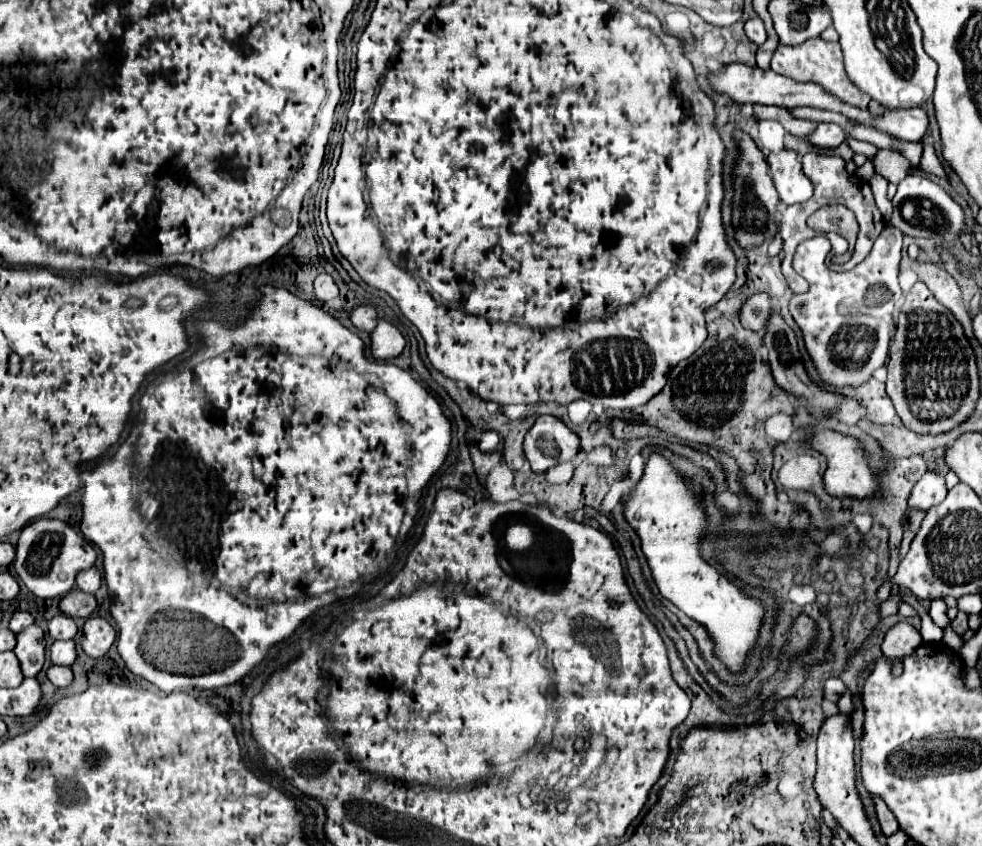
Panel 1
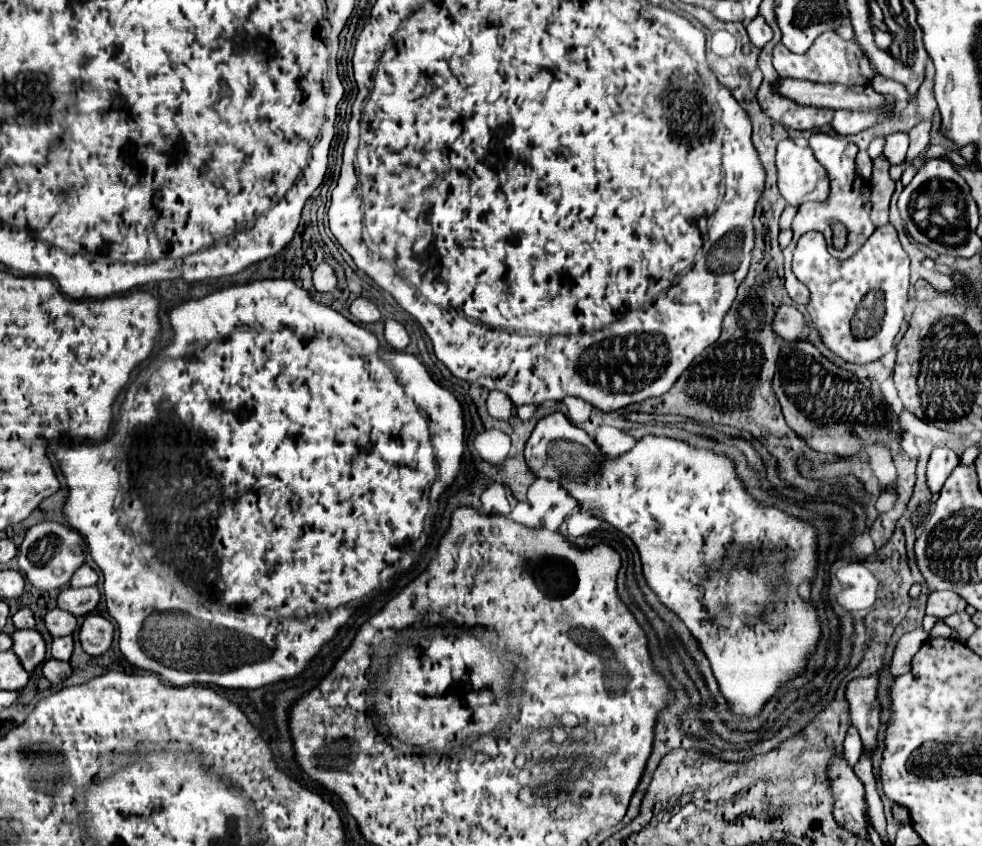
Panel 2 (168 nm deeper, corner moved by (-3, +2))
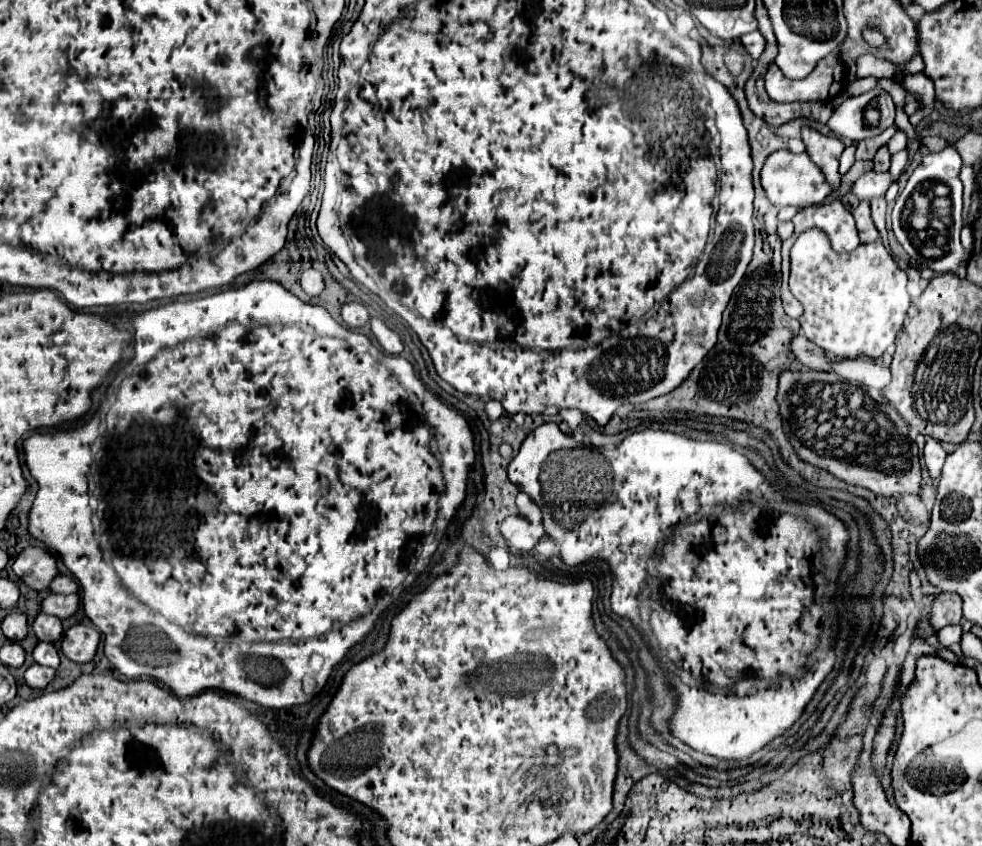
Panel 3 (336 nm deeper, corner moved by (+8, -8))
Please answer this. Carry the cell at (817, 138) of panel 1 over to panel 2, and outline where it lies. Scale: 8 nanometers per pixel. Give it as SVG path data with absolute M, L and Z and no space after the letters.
M836 111L830 125L838 135L846 137L846 135L852 135L852 133L860 133L862 129L868 129L878 121L880 121L880 113L872 113L872 111L868 111L868 113Z

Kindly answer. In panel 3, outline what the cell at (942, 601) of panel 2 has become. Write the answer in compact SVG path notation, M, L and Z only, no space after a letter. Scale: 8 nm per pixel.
M941 593L933 601L933 611L931 611L931 623L941 629L951 623L961 621L961 597L957 593Z

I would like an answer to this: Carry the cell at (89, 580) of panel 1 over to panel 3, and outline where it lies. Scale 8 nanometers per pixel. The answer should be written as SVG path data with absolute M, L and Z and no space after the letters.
M57 575L57 579L53 579L53 583L49 585L49 591L51 587L53 587L53 593L77 593L79 591L77 583L67 575Z

